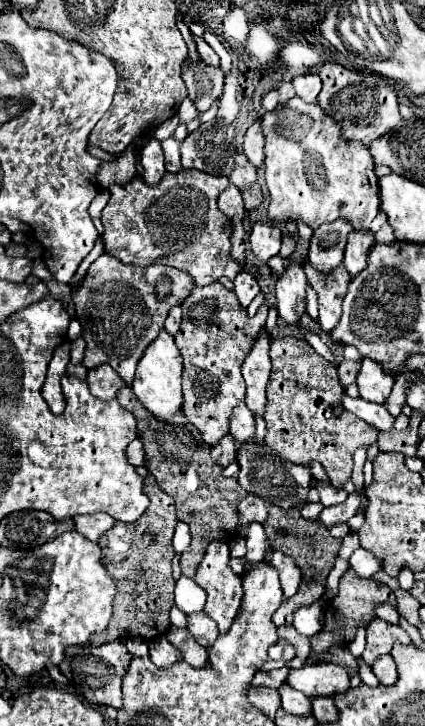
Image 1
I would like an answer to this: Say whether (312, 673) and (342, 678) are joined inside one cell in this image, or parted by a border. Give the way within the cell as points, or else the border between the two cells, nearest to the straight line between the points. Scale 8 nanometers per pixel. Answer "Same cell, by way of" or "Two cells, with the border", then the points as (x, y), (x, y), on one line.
Same cell, by way of (327, 678)

